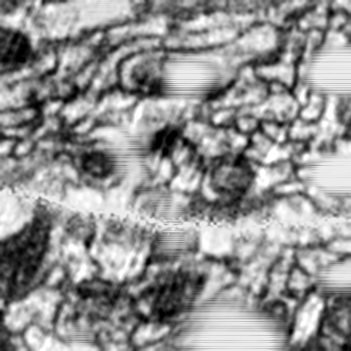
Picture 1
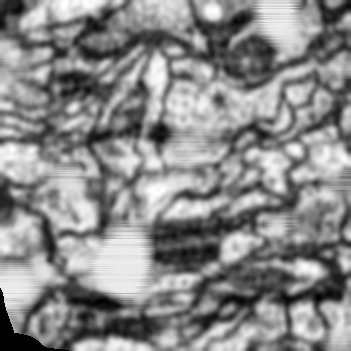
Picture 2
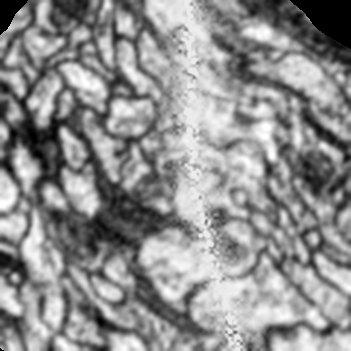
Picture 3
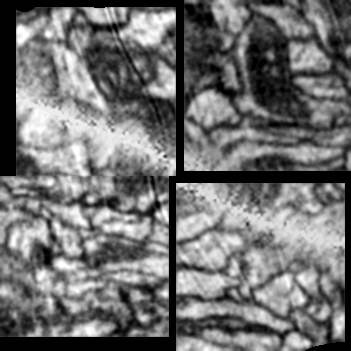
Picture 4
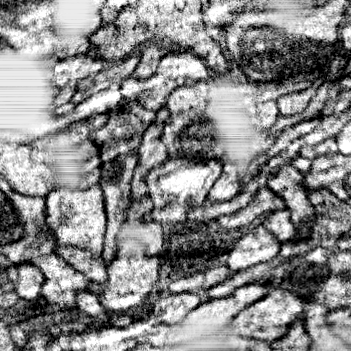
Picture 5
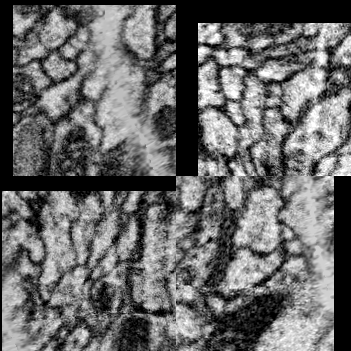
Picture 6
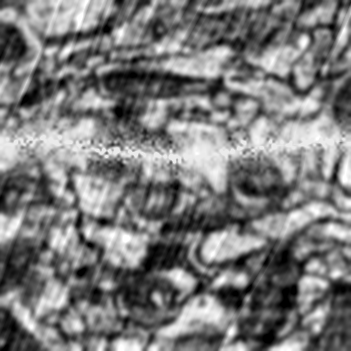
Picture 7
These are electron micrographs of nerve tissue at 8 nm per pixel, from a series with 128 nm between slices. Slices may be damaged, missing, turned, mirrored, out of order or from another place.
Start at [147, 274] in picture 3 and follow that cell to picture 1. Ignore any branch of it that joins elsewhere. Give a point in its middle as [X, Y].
[121, 258]

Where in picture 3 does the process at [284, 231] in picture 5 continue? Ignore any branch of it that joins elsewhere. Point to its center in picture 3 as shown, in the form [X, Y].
[73, 152]

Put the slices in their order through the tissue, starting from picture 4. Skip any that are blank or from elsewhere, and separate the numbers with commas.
4, 7, 1, 6, 3, 2, 5

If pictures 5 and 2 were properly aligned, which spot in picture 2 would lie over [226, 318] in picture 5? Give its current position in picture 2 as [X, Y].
[236, 317]

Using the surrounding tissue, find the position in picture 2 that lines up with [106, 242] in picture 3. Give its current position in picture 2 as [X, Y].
[177, 270]

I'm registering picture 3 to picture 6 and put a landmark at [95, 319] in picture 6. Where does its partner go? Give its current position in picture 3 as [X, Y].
[326, 194]

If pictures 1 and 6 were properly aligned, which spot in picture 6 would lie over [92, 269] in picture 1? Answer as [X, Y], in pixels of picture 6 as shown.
[244, 259]

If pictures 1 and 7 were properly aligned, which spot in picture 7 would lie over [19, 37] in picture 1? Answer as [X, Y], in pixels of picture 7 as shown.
[21, 37]

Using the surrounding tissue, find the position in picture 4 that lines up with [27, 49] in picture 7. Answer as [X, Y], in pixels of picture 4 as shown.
[17, 311]

